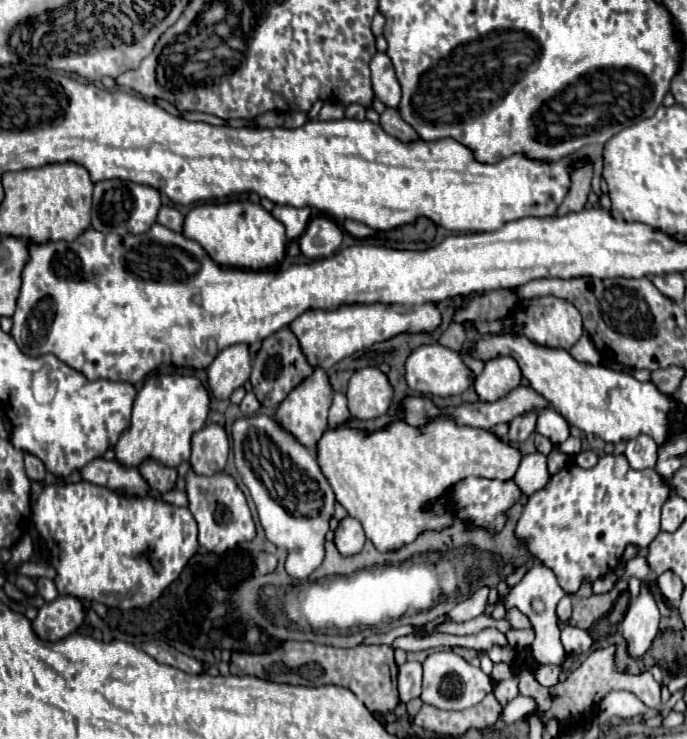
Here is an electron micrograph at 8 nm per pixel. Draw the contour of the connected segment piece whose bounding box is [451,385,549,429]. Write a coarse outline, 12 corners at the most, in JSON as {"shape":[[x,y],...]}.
{"shape":[[519,385],[501,401],[451,409],[459,425],[491,429],[549,403]]}

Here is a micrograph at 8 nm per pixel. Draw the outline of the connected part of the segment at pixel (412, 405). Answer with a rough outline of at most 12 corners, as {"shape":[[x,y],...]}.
{"shape":[[425,397],[403,401],[405,421],[425,425],[437,407]]}

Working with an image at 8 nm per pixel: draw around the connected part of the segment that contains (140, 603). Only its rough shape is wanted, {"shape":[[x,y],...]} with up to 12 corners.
{"shape":[[79,481],[33,521],[59,595],[147,607],[197,551],[187,507]]}

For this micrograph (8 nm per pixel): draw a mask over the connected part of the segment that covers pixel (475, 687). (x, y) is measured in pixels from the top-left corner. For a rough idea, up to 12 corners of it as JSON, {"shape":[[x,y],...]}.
{"shape":[[453,651],[423,661],[423,703],[473,707],[493,691],[481,667]]}

